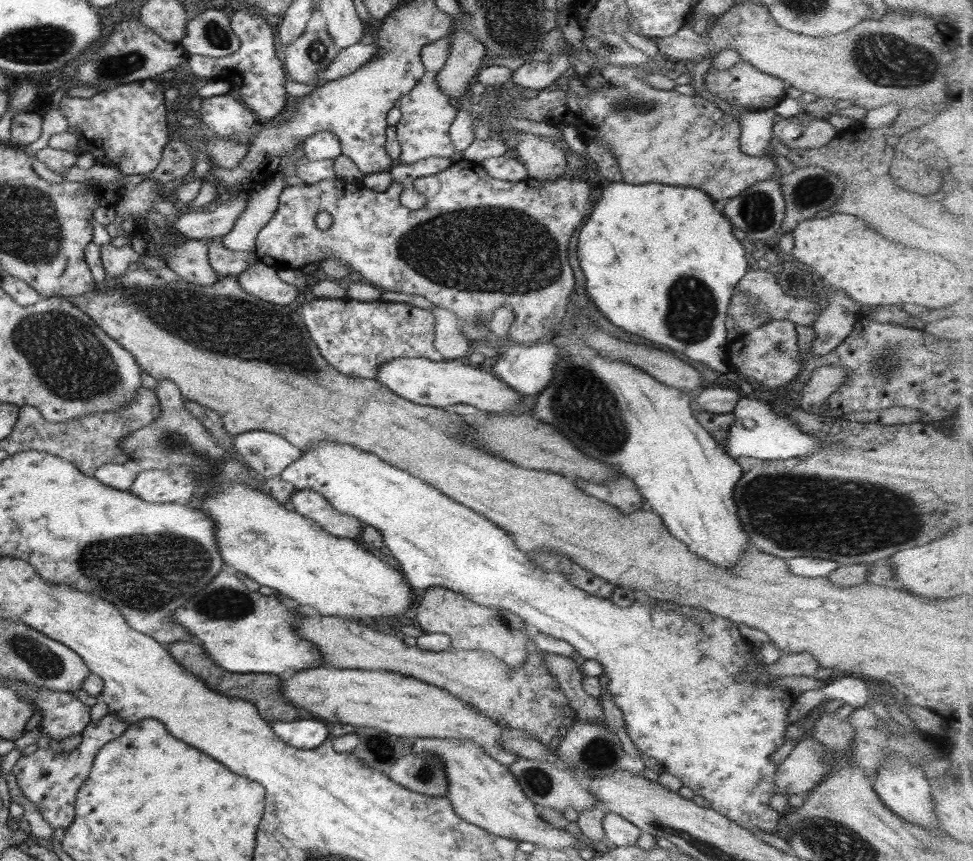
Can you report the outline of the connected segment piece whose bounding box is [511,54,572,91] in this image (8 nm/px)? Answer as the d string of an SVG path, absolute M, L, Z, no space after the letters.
M550 54L550 62L526 62L511 76L512 82L524 88L542 90L555 82L572 66L566 54Z

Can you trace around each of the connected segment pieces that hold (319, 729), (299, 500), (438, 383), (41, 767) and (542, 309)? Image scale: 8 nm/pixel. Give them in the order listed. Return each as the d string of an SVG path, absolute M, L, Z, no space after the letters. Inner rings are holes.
M315 718L289 722L274 721L271 726L286 744L298 749L316 748L329 737L327 724Z
M296 489L290 501L295 512L316 523L328 534L354 539L362 534L364 524L354 516L338 513L319 492L310 489Z
M395 358L378 367L375 379L394 394L424 406L452 408L454 404L471 404L486 412L508 414L522 404L520 393L502 382L496 374L482 371L472 364L464 365L458 359L434 362L429 358Z
M107 714L96 722L90 722L81 732L82 741L70 753L64 753L57 743L49 749L38 748L34 753L22 755L12 767L22 794L35 804L44 820L54 828L68 828L75 817L75 802L82 783L89 777L94 757L104 744L118 738L131 724Z
M456 161L452 162L451 165L441 170L438 174L432 176L426 176L413 180L414 188L424 195L426 198L426 204L420 208L420 210L408 210L405 206L402 206L399 201L399 196L402 192L403 184L398 181L393 181L388 190L384 192L374 192L369 188L363 186L361 181L353 181L346 179L326 179L325 181L317 182L316 184L306 185L292 185L284 187L284 190L280 193L279 203L275 212L275 216L272 217L266 226L263 226L257 234L257 240L255 241L255 254L257 260L273 266L277 271L279 269L291 268L300 269L301 267L307 266L316 260L321 258L339 258L345 262L348 262L351 266L352 271L360 272L363 274L364 280L373 284L383 291L392 291L397 293L406 293L412 295L420 295L427 298L437 309L452 310L455 316L458 316L460 320L461 333L468 340L481 340L482 338L488 337L489 332L486 326L490 322L490 318L493 316L493 312L496 307L500 305L508 305L513 308L514 320L509 328L509 336L507 341L519 342L520 344L526 343L528 345L550 339L556 335L556 326L560 326L562 318L566 316L566 304L568 304L568 296L572 294L574 290L574 271L570 270L568 266L568 256L566 256L566 250L568 250L568 242L572 238L572 232L576 228L580 228L580 224L587 218L588 211L593 205L594 191L588 181L570 180L566 178L557 178L556 180L542 180L527 177L524 180L516 182L510 182L508 180L498 180L492 178L480 163L472 161L463 162ZM470 166L472 172L478 174L478 206L460 206L462 202L462 167ZM325 210L332 216L333 225L328 230L320 230L316 227L315 218L316 214L320 211Z

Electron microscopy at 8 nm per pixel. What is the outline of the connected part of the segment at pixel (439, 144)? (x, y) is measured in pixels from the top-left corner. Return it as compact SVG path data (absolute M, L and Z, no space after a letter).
M443 37L438 42L425 45L421 50L421 61L425 71L419 83L405 96L402 96L394 107L399 108L402 118L395 125L401 155L398 163L414 164L426 157L451 158L455 155L449 128L456 117L457 110L452 106L450 98L444 95L436 82L437 72L444 66L450 52L450 37Z

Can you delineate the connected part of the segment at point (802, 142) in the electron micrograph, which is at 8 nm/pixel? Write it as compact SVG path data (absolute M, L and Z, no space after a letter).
M803 110L796 116L772 122L772 136L788 148L818 148L830 142L837 133L827 120L813 117Z

